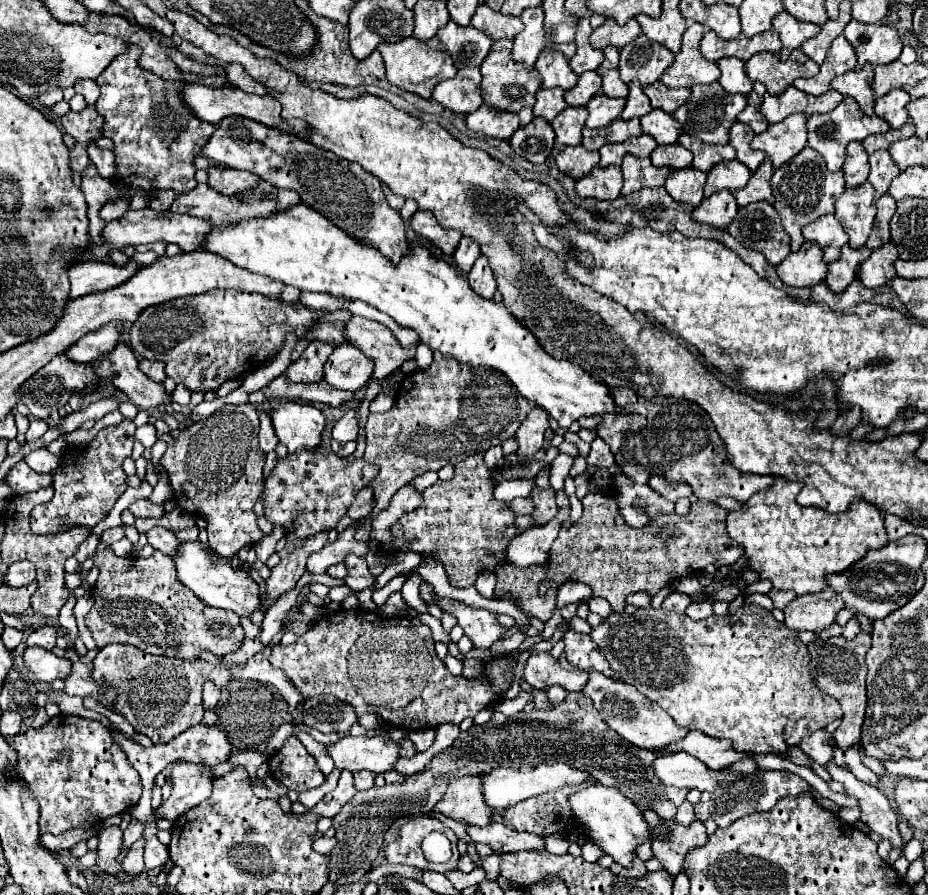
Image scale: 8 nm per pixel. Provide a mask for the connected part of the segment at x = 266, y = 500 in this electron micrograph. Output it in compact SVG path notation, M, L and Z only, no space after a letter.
M320 445L316 449L298 449L296 453L288 453L284 459L278 459L272 475L266 477L262 493L264 517L272 525L284 527L286 533L294 533L298 539L330 531L348 513L356 493L368 487L376 473L376 465L364 459L348 463L330 447Z

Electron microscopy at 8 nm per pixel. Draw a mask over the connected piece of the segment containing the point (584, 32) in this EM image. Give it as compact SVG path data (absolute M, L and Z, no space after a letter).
M580 19L578 31L576 31L576 37L574 37L576 53L574 53L574 57L570 59L570 67L574 69L576 75L582 75L584 71L594 71L594 69L598 69L600 63L604 61L602 51L590 47L590 43L588 43L590 33L592 33L590 21L588 21L588 19Z

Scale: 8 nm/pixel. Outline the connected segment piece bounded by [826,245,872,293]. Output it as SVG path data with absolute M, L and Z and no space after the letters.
M844 245L840 259L828 263L828 275L826 275L828 287L834 293L842 293L858 277L858 269L870 257L870 253L872 249L868 249L866 245L860 249L852 249L850 245Z

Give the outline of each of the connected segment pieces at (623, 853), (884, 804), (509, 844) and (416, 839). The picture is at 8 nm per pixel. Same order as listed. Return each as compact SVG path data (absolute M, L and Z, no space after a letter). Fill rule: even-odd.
M596 783L596 785L586 787L580 793L572 795L570 807L572 807L576 819L580 823L584 823L586 835L592 839L592 843L596 843L602 851L606 851L622 867L632 867L632 859L636 857L636 847L652 839L650 827L644 821L644 815L618 789Z
M834 761L828 763L826 767L832 775L834 781L840 781L846 787L846 793L850 797L856 797L862 809L862 817L868 827L872 831L876 831L878 835L882 835L882 839L888 839L892 843L892 847L900 847L902 845L902 837L898 833L898 817L894 813L894 809L890 807L888 799L874 787L868 787L866 783L858 781L848 769L838 767Z
M492 823L486 827L468 827L468 835L476 843L486 843L494 851L538 851L544 849L544 839L532 833L518 833L502 823Z
M416 817L416 819L410 819L402 825L400 829L400 839L396 839L394 843L390 843L386 847L386 859L388 863L402 863L402 865L412 865L416 869L424 869L424 871L436 871L436 873L444 873L448 869L456 869L456 863L460 859L460 853L456 849L458 845L458 837L454 835L452 829L448 829L442 821L438 819L432 819L432 817ZM432 831L438 831L438 833L446 833L450 843L452 843L452 859L444 865L436 865L436 863L430 863L424 859L422 855L422 849L420 849L420 843L422 839L432 833Z

